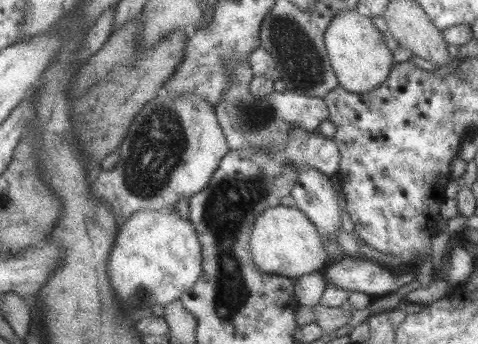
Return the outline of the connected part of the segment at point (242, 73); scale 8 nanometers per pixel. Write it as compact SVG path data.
M225 60L225 65L231 70L230 82L232 82L232 85L228 87L228 90L224 91L221 101L215 106L215 113L230 150L266 150L268 147L278 147L281 149L283 144L287 141L285 140L287 132L292 127L300 127L304 130L313 131L314 129L319 128L318 126L323 120L329 118L328 105L324 97L306 96L304 94L297 94L296 92L286 90L285 92L275 91L260 99L260 97L256 97L256 95L250 93L250 82L255 80L256 77L248 62L237 62L237 64L233 64L231 60Z

